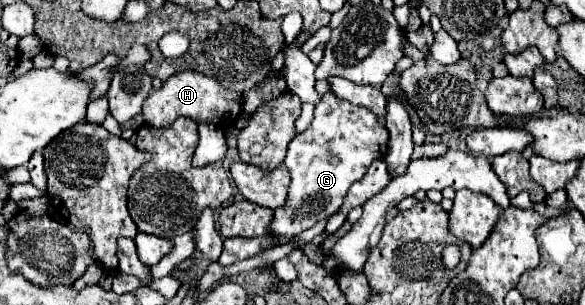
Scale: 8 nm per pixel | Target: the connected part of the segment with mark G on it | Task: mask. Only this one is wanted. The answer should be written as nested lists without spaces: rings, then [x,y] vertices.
[[[326,92],[314,108],[312,124],[288,144],[284,164],[292,182],[286,204],[274,210],[272,232],[294,238],[316,222],[336,214],[348,188],[366,174],[372,160],[382,158],[384,154],[388,154],[388,130],[386,126],[380,126],[376,114]]]

